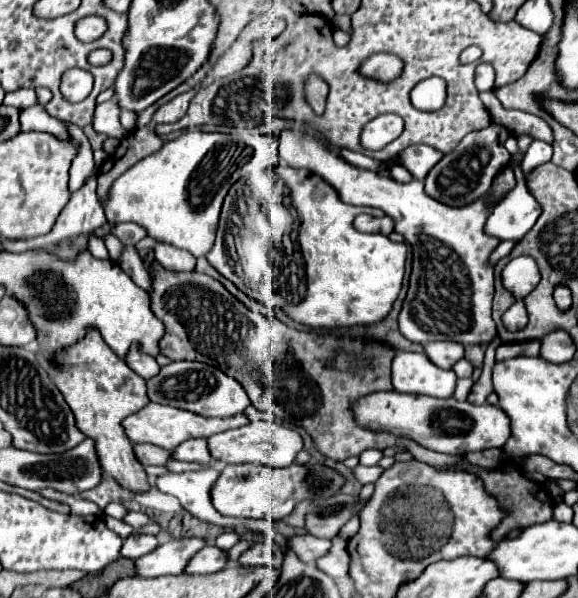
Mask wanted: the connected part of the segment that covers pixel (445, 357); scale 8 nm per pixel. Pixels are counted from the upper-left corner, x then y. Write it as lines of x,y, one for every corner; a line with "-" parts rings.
435,341
435,343
425,343
425,353
427,357
441,369
451,369
455,361
463,357
463,345
455,341

